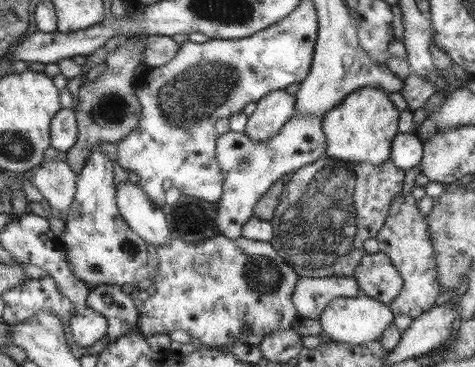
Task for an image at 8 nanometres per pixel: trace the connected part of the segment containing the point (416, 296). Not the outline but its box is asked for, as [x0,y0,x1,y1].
[374,193,441,319]

